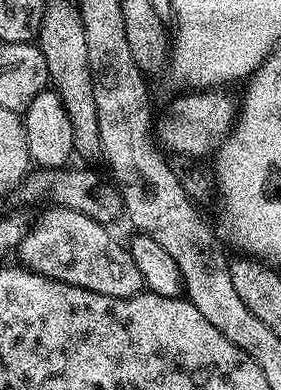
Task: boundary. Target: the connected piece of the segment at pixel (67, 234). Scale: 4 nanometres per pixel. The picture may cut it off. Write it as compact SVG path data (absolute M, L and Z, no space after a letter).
M56 206L53 207L53 209L54 210L48 213L39 224L37 221L37 223L31 227L29 235L22 240L20 255L22 255L21 263L25 265L25 267L29 268L31 272L39 272L41 276L47 276L48 278L59 280L65 284L75 284L84 290L92 290L96 294L104 294L105 296L111 296L112 298L128 298L129 296L136 296L139 292L143 291L144 285L142 283L142 275L140 274L140 270L136 270L136 262L132 262L129 251L127 251L123 245L121 248L121 246L110 237L110 232L105 228L105 223L103 223L102 220L93 220L92 218L85 216L83 212L77 212L71 208Z

